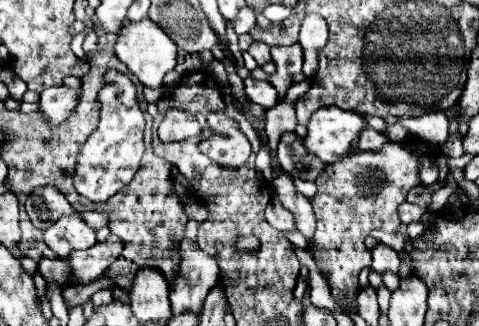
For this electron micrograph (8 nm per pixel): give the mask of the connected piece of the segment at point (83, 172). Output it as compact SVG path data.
M110 69L106 73L106 85L99 91L100 120L96 130L80 149L76 171L74 171L74 187L76 191L94 201L102 203L116 195L124 185L128 185L140 165L144 153L144 117L140 105L136 101L136 87L132 81Z

